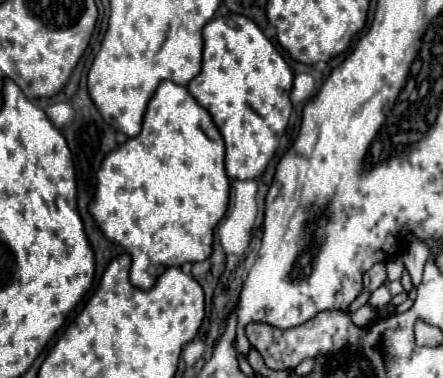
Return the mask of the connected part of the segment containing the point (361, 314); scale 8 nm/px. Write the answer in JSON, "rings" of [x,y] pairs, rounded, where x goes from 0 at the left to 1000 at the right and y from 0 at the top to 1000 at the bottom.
{"rings":[[[826,804],[795,831],[795,847],[813,865],[831,862],[851,844],[851,833],[853,828]]]}

